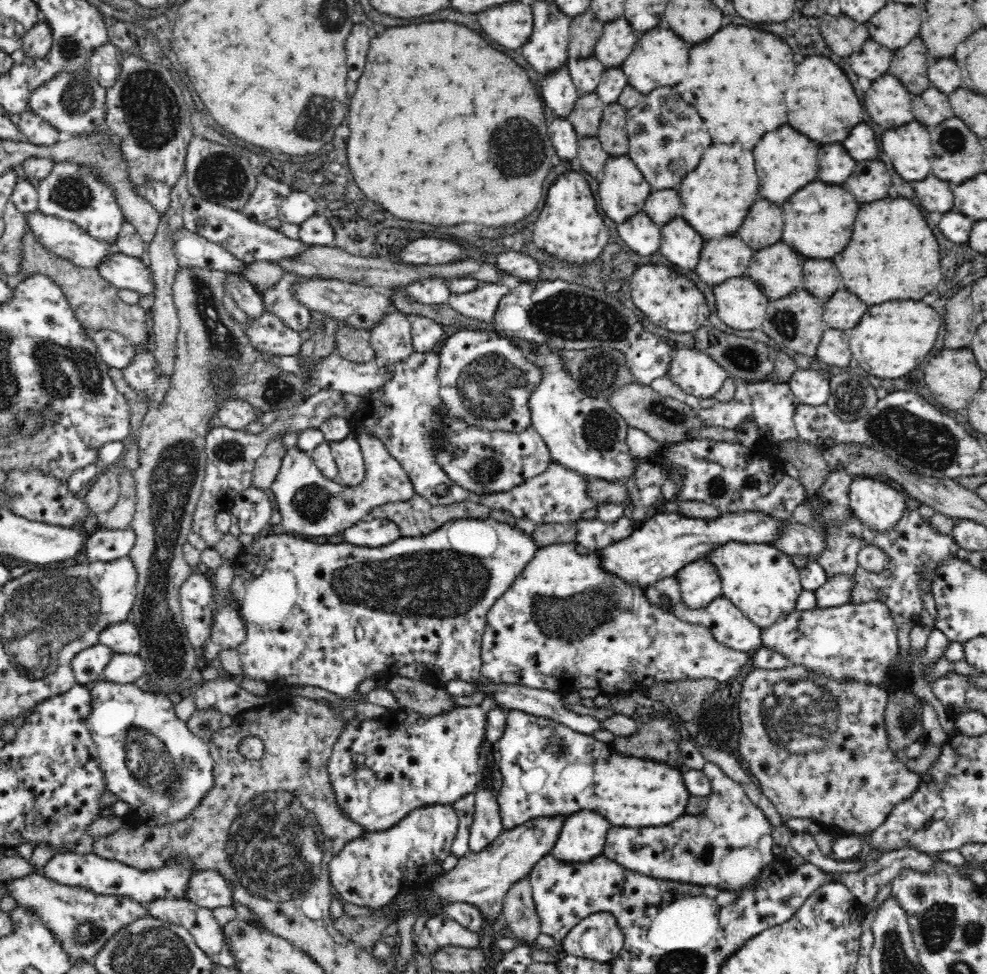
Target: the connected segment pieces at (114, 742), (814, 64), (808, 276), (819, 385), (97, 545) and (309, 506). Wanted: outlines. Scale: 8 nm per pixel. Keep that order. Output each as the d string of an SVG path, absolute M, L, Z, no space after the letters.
M96 681L89 685L92 695L88 716L90 737L96 743L95 758L101 768L106 790L128 804L126 822L138 827L163 827L187 819L214 786L214 759L206 741L190 732L187 722L178 718L174 698L145 689L143 684Z
M808 56L796 66L794 82L786 92L786 104L790 114L790 124L816 142L842 142L850 130L864 120L864 108L860 98L854 94L850 80L832 60L824 56Z
M806 260L804 262L804 288L811 296L830 298L838 290L840 274L832 260Z
M797 368L787 382L792 394L798 398L798 402L808 406L826 404L831 387L829 379L822 376L822 371Z
M131 528L126 532L100 529L87 538L82 552L90 562L112 562L129 556L134 542L136 542L136 534Z
M361 430L357 437L362 459L364 459L364 480L351 487L334 483L322 477L310 454L296 447L284 452L281 468L271 484L272 498L278 505L282 517L279 530L307 539L338 535L368 518L368 514L387 503L408 501L416 495L416 490L408 473L398 463L382 441Z

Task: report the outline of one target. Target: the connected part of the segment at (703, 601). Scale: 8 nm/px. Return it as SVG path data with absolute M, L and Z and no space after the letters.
M708 559L696 560L677 574L682 601L688 608L708 606L712 600L722 596L718 569Z

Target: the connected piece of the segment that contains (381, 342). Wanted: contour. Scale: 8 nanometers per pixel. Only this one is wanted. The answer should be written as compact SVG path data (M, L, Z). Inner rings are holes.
M400 310L384 314L370 333L377 361L400 362L413 353L411 323Z

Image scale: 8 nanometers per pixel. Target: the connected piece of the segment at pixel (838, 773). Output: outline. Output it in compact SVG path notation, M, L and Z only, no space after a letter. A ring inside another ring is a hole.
M789 664L786 668L778 670L756 667L743 679L739 698L738 710L741 732L736 756L747 772L750 772L753 776L764 796L774 804L783 821L788 820L788 818L809 818L820 826L821 830L828 832L835 839L850 835L864 835L872 832L874 828L878 828L886 820L890 810L898 802L910 798L910 794L918 788L920 783L919 774L907 769L906 763L900 761L894 750L889 747L889 736L885 727L887 687L881 682L880 684L872 684L871 682L855 680L855 678L836 680L831 676L823 676L819 672L814 672L801 664Z

